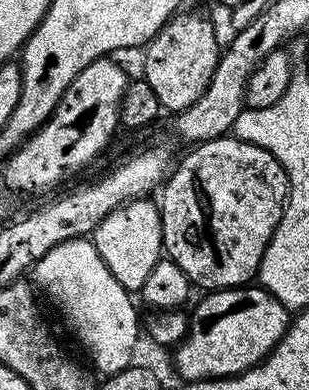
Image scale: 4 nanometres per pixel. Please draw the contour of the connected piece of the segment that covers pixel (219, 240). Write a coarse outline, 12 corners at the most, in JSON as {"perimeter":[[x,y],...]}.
{"perimeter":[[232,135],[160,190],[161,243],[201,291],[248,286],[289,176]]}

